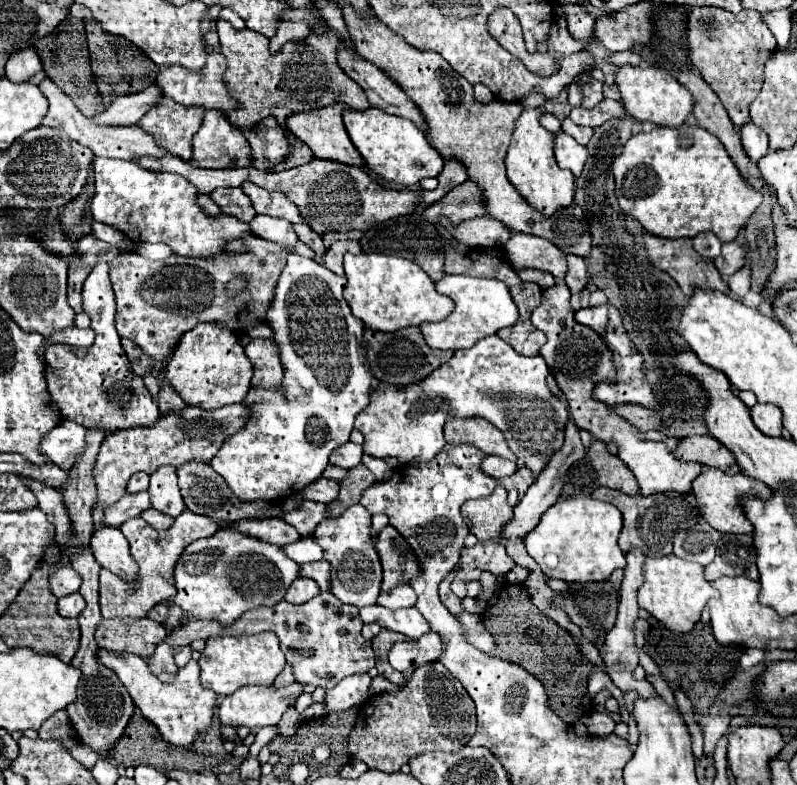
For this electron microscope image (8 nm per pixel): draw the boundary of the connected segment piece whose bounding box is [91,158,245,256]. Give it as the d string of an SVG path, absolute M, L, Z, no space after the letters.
M95 158L93 172L95 172L95 196L91 202L93 220L115 226L133 242L139 242L139 240L141 242L165 242L179 256L211 256L211 254L223 252L223 246L229 240L243 236L245 224L239 222L237 218L231 218L225 214L221 214L219 218L209 218L207 214L203 214L203 210L195 202L199 196L197 190L185 178L179 178L177 174L157 174L157 172L139 168L135 162L113 160L113 158Z

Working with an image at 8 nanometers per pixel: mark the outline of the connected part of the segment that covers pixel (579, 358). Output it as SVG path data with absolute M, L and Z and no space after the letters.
M565 284L543 290L543 302L539 304L539 308L533 310L531 322L547 334L547 342L539 354L547 362L549 372L555 376L561 392L567 396L573 422L579 428L589 430L595 438L617 446L617 458L623 464L627 464L629 470L635 474L643 496L649 496L653 492L667 492L667 490L689 492L691 482L701 472L699 462L683 462L675 458L673 450L669 450L665 442L643 440L641 432L631 422L617 416L611 406L605 406L603 402L593 398L593 390L597 384L617 380L615 364L611 358L611 350L603 342L603 338L593 328L575 322L575 312L569 304L569 298L571 292Z

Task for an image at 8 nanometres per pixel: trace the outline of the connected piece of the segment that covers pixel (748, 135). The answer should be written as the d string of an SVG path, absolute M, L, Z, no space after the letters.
M749 122L739 130L739 134L741 134L743 148L745 148L751 162L757 162L759 158L763 158L767 154L767 150L769 150L767 134L763 134L763 130L759 130L759 126Z

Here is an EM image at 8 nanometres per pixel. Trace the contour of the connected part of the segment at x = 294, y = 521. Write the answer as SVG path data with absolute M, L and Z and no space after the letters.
M305 500L297 510L293 512L287 512L285 514L285 520L295 526L299 530L299 534L305 538L305 536L311 536L313 534L313 528L323 520L327 518L327 504L321 504L321 502L313 502L313 500Z

